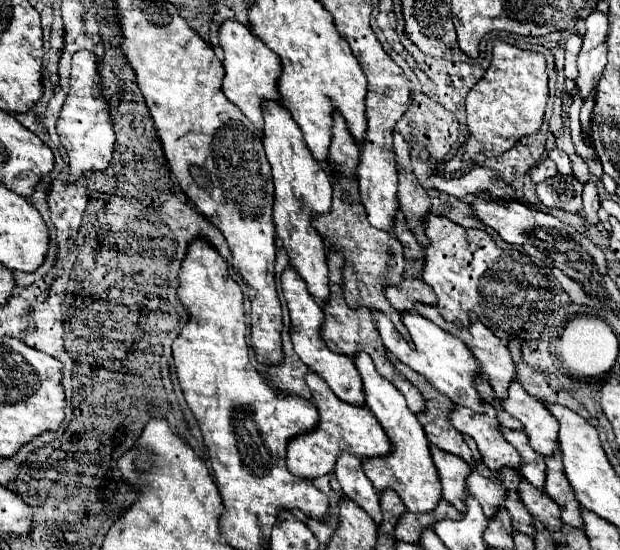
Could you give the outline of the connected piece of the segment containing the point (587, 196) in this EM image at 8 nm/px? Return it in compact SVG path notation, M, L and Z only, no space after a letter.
M587 181L585 183L585 189L583 189L583 209L581 211L583 211L585 219L591 225L597 225L599 223L597 209L599 209L599 191L597 191L597 185L593 181Z

